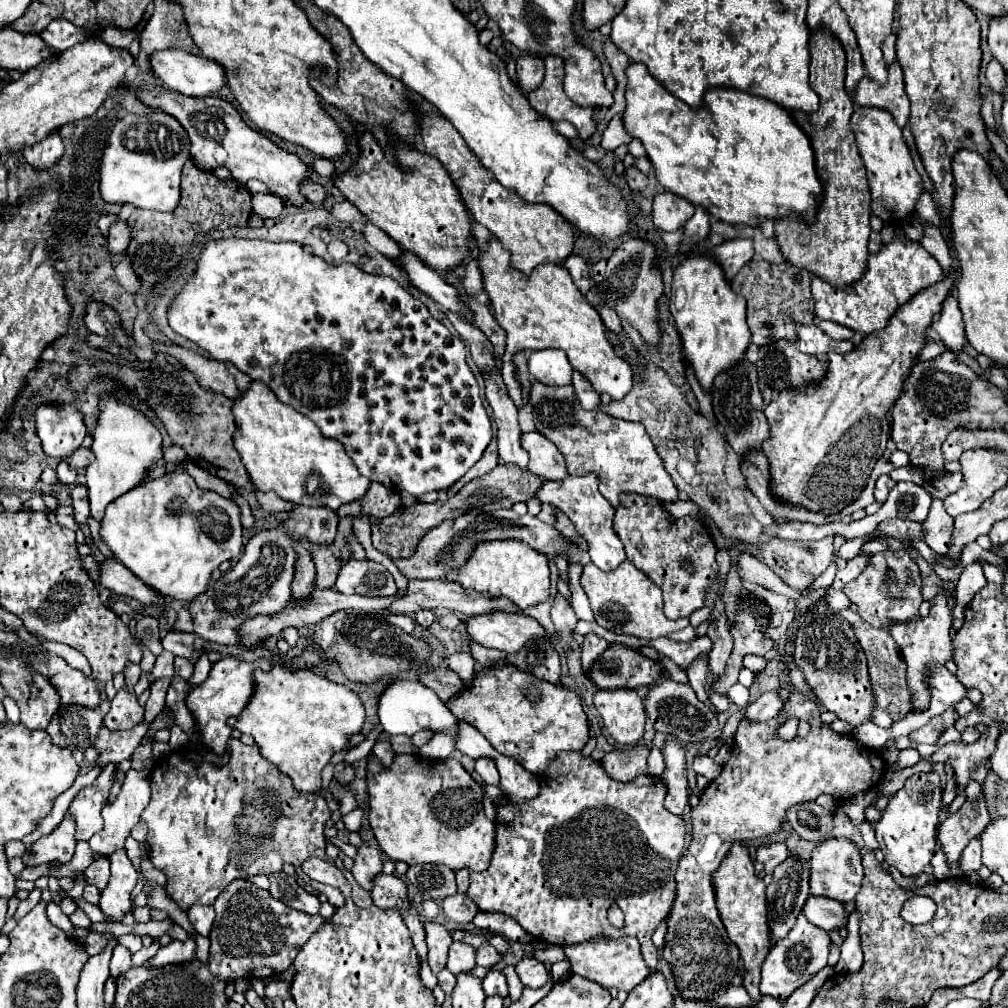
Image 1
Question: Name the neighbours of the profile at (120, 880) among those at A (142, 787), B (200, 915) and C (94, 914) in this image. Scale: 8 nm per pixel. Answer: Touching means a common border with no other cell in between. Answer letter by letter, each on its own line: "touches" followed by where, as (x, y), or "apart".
A: touches (116, 852)
B: apart
C: touches (102, 912)

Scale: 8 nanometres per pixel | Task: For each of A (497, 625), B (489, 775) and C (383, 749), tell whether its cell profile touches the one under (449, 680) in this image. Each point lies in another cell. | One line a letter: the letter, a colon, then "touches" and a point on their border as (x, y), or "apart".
A: apart
B: apart
C: apart

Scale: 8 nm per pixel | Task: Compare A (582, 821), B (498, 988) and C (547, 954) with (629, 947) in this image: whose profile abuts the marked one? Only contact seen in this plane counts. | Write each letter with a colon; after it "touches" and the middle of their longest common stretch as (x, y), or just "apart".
A: touches (617, 937)
B: apart
C: touches (564, 953)

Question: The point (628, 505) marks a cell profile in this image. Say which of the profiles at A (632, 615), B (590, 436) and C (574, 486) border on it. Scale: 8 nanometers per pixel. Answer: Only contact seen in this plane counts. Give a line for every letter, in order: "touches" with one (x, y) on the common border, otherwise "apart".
A: touches (659, 589)
B: touches (637, 493)
C: touches (617, 536)

